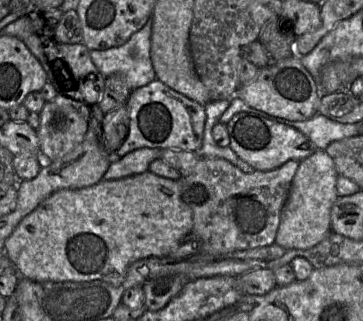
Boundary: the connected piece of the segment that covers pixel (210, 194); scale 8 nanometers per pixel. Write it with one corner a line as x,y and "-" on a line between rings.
200,157
193,172
181,179
182,198
193,212
191,232
201,242
199,254
203,255
206,261
213,261
234,251
274,244
281,221
281,213
289,198
292,181
299,164
300,161
289,160
271,171
245,173
223,158

